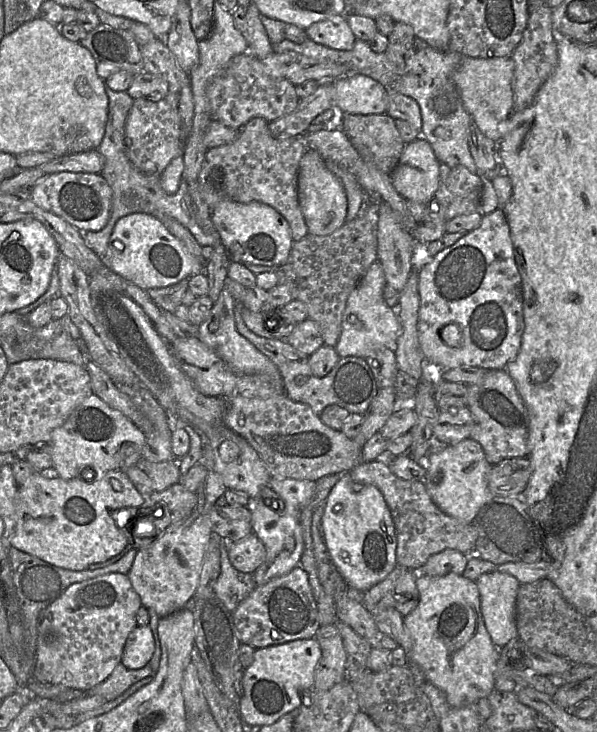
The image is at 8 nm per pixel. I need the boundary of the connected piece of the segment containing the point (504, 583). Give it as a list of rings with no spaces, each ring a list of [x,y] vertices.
[[[493,571],[476,581],[480,593],[485,627],[497,648],[503,648],[518,637],[516,599],[520,582],[507,573]]]

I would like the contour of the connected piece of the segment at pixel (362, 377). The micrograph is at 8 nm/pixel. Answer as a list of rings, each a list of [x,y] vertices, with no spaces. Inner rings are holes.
[[[235,301],[234,320],[237,331],[277,366],[284,381],[284,392],[289,399],[309,405],[319,417],[329,405],[339,405],[350,414],[365,415],[378,391],[377,381],[365,359],[356,356],[340,358],[326,376],[316,377],[311,372],[308,355],[286,341],[264,338],[252,332],[242,319],[240,312],[243,308],[241,302]]]

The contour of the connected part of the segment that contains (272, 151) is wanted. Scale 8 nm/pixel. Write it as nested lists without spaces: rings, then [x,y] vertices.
[[[253,117],[232,143],[207,149],[198,176],[200,194],[210,209],[221,201],[267,204],[286,219],[292,239],[299,241],[308,234],[298,199],[299,164],[308,149],[305,135],[275,138],[264,118]]]

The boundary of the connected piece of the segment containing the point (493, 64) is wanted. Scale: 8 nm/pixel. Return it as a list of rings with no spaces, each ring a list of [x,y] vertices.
[[[463,57],[453,74],[462,103],[474,123],[487,138],[498,143],[502,138],[504,123],[513,109],[514,69],[515,64],[511,57],[491,59]]]

